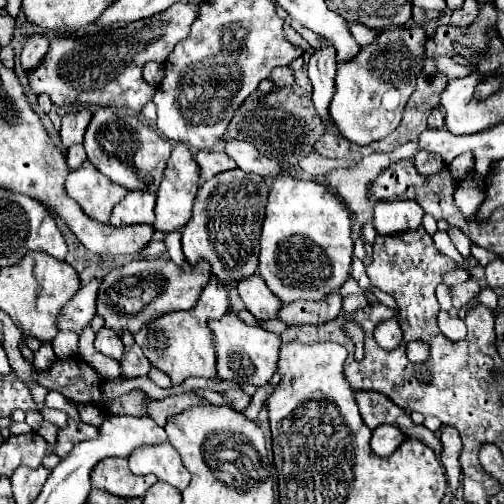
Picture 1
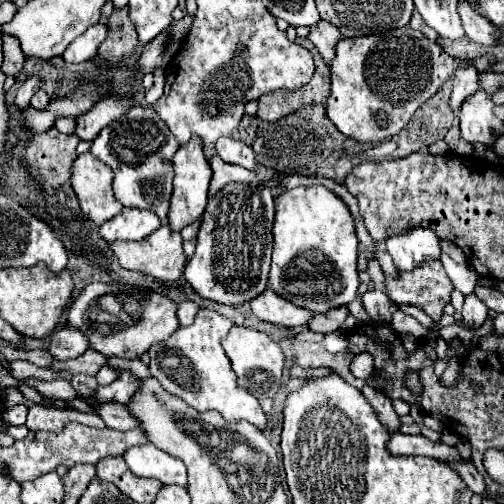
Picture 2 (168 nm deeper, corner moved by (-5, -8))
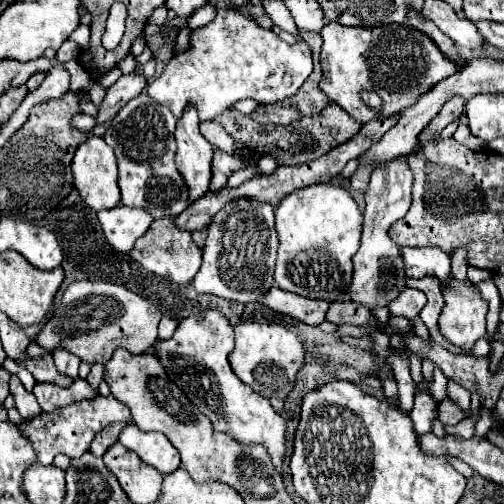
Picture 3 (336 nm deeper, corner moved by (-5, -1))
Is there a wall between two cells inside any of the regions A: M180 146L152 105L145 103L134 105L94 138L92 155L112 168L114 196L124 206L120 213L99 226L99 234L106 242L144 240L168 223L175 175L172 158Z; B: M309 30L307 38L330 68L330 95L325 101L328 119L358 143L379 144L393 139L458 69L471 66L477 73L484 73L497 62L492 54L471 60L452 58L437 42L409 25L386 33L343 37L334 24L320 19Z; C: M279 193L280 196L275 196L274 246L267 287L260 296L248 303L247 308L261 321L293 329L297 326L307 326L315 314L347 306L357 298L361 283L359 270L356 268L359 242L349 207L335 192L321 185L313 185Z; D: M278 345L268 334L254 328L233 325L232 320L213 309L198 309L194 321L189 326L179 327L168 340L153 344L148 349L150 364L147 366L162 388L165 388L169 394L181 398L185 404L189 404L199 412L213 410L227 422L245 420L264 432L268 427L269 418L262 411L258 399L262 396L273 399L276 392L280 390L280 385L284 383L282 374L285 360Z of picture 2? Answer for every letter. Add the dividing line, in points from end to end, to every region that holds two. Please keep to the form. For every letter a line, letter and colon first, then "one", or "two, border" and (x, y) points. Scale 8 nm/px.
A: two, border (124, 207), (146, 209), (153, 212), (163, 222)
B: two, border (341, 35), (335, 44), (334, 54), (329, 65)
C: two, border (267, 287), (277, 295), (308, 309), (313, 314)
D: two, border (232, 324), (220, 343), (236, 376), (236, 382), (257, 399)

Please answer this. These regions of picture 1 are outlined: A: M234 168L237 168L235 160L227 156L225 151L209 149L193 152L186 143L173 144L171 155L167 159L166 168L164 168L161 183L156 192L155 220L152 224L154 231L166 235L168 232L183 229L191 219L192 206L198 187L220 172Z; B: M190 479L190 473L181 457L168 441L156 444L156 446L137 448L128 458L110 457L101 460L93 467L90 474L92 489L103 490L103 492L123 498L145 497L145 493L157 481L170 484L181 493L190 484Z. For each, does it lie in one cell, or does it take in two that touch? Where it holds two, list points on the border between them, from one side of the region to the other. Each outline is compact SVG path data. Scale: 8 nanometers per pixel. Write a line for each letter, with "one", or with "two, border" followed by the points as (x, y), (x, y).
A: two, border (194, 152), (193, 158), (199, 169), (198, 186)
B: two, border (127, 458), (128, 467), (136, 475), (151, 473), (158, 480)

